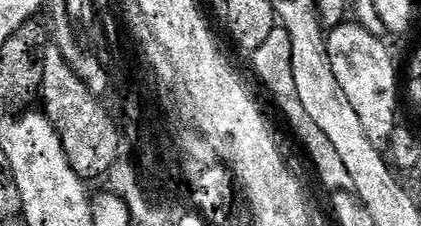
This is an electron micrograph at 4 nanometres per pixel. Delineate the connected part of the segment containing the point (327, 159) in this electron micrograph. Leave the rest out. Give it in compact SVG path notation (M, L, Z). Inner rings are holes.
M280 24L275 25L274 30L268 32L268 40L264 40L260 48L252 51L249 58L254 65L255 76L262 81L263 88L274 97L274 102L278 105L279 112L286 117L291 132L298 137L299 144L306 149L306 154L310 157L319 180L330 189L330 192L351 193L354 189L352 176L348 176L344 162L340 160L340 152L332 148L332 140L322 135L320 128L316 128L316 124L304 112L304 104L300 104L300 96L296 92L296 75L292 72L292 38L288 36L286 29Z

